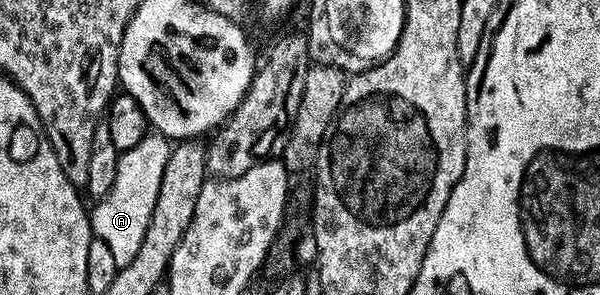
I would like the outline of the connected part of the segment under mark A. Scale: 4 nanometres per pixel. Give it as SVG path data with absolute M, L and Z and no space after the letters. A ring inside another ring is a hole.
M149 134L137 145L134 152L122 153L113 190L90 211L94 237L103 240L111 248L111 254L119 268L128 265L136 257L137 250L144 241L145 230L148 229L149 218L152 217L153 207L156 206L161 176L164 174L170 149L166 139L157 134Z

